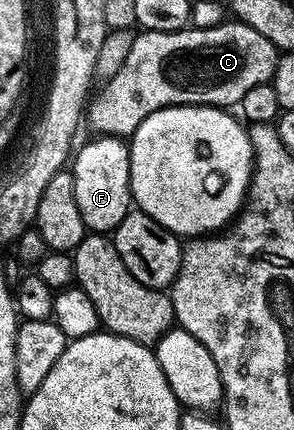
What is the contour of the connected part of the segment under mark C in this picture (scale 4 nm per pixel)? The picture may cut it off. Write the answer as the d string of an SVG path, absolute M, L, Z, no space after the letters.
M226 20L206 30L186 28L138 33L119 72L107 79L101 91L98 89L92 95L87 106L87 126L97 130L93 132L98 135L125 140L136 132L147 116L151 116L151 112L159 112L168 106L236 107L243 100L247 88L255 88L255 84L260 82L272 83L278 57L278 50L267 36L259 36L255 28L236 20Z

